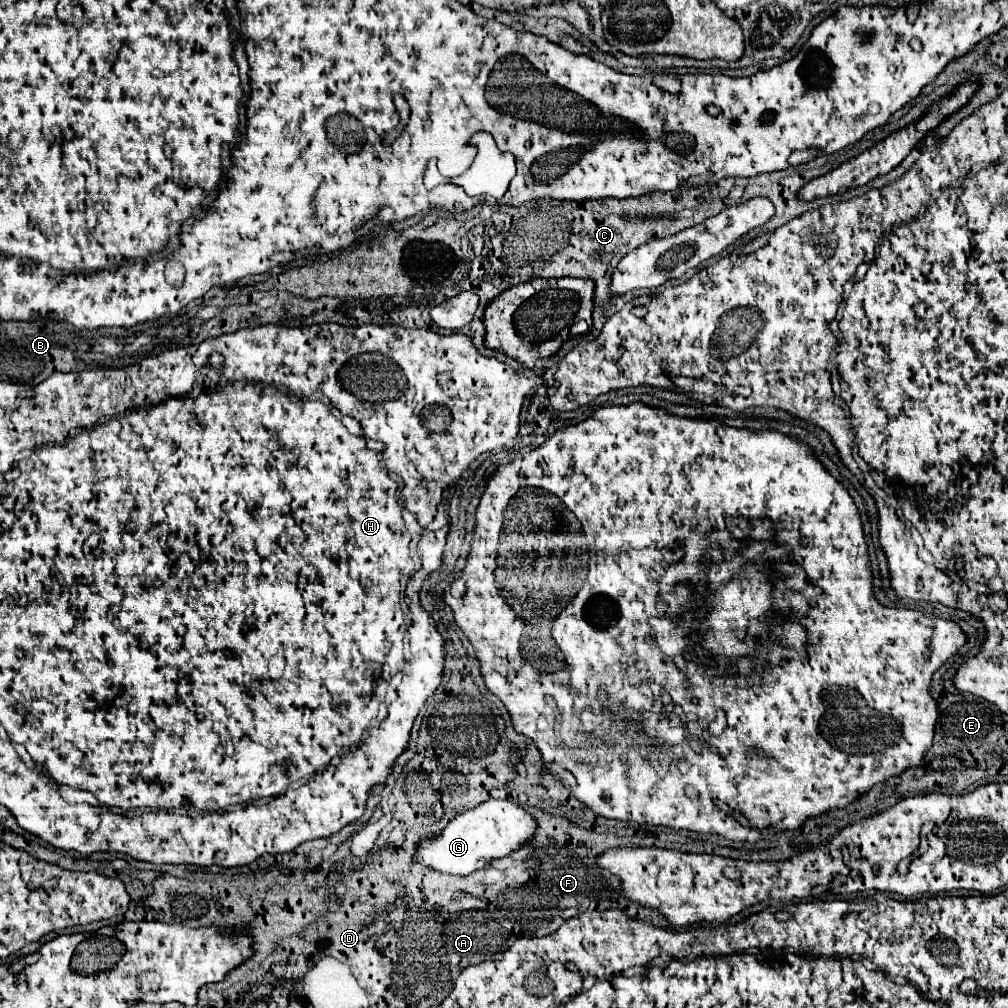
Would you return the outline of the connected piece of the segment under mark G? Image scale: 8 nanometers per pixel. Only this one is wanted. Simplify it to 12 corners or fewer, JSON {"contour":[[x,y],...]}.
{"contour":[[488,800],[420,838],[416,862],[468,876],[532,838],[534,818]]}

